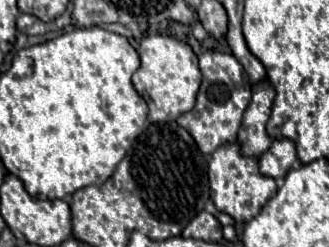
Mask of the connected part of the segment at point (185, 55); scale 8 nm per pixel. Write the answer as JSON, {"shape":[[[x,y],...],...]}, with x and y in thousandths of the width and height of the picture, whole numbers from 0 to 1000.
{"shape":[[[465,142],[441,150],[422,174],[429,271],[404,296],[404,344],[416,377],[447,409],[453,433],[453,498],[477,490],[526,490],[538,466],[568,457],[593,433],[593,385],[611,344],[611,287],[599,271],[599,223],[574,182],[532,166],[526,150]]]}

